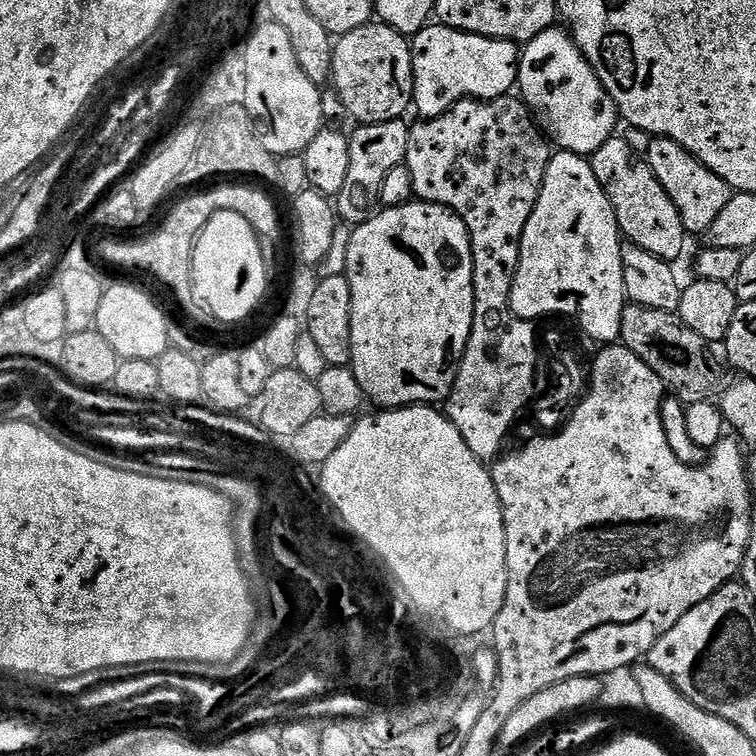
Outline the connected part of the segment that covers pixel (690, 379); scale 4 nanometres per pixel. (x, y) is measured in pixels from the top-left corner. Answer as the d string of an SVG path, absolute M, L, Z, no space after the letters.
M633 302L625 303L619 343L642 358L654 374L664 383L665 389L684 405L694 402L715 401L721 395L720 372L712 365L710 345L690 326L680 321L676 312L647 308Z

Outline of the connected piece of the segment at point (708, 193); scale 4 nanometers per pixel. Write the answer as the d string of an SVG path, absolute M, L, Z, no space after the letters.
M652 138L647 142L649 144L646 159L650 170L654 170L654 178L658 178L658 182L662 182L662 190L666 190L666 194L670 194L670 202L674 202L674 206L678 206L678 214L682 218L685 233L707 233L708 228L714 226L714 218L718 218L718 214L722 214L726 202L730 202L730 198L734 195L733 189L729 188L722 178L714 175L702 162L695 160L678 142L663 138Z

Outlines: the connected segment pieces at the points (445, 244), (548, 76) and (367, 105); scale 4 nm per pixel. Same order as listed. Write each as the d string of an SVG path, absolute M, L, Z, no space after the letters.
M413 198L406 204L377 211L365 222L351 229L352 237L348 240L348 253L344 256L346 275L350 282L350 302L352 317L350 318L350 342L352 343L352 372L358 378L358 386L362 386L365 397L372 400L381 409L411 408L413 406L440 406L452 393L460 363L470 338L470 330L474 322L474 262L470 234L466 230L466 222L458 218L446 206L433 204L430 200Z
M563 27L548 28L523 45L518 69L518 96L539 124L540 131L557 149L588 158L598 146L613 139L615 132L612 131L618 125L616 104L580 47Z
M369 22L350 30L350 34L339 37L332 45L331 87L340 95L344 111L356 119L357 125L377 124L401 119L412 103L412 46L409 37L383 22Z

